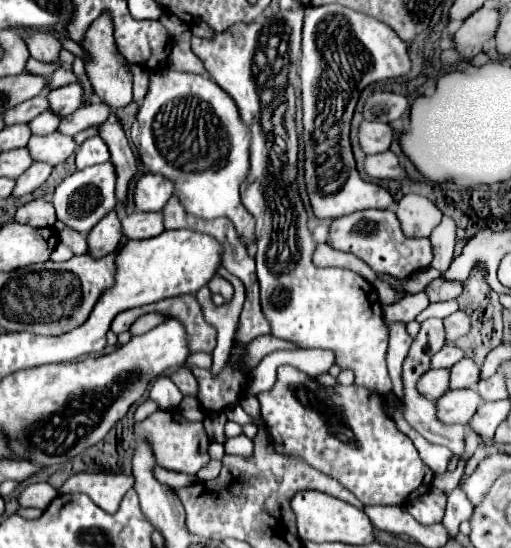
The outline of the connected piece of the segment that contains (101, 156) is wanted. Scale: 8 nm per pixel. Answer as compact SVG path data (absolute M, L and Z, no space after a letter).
M92 137L80 145L80 149L76 153L76 169L86 169L90 165L106 163L108 159L110 159L108 145L100 137Z

